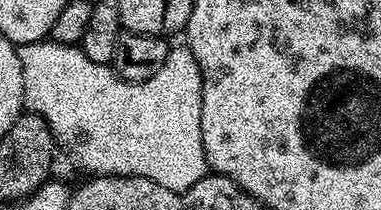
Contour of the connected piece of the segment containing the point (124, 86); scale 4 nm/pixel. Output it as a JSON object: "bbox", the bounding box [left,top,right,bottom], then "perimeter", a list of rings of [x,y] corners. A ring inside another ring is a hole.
{"bbox":[18,41,209,192],"perimeter":[[[41,41],[39,43],[21,43],[18,47],[18,83],[24,87],[24,103],[29,112],[33,115],[41,115],[46,121],[46,125],[52,130],[52,138],[55,146],[60,147],[81,167],[84,171],[89,171],[89,176],[98,175],[141,175],[158,185],[162,189],[182,192],[190,189],[209,170],[208,162],[202,149],[202,73],[198,69],[198,61],[194,53],[186,45],[180,47],[173,46],[166,57],[166,65],[154,73],[146,81],[126,81],[120,78],[111,66],[106,63],[95,63],[86,57],[83,47],[70,43],[54,43],[51,41]]]}

